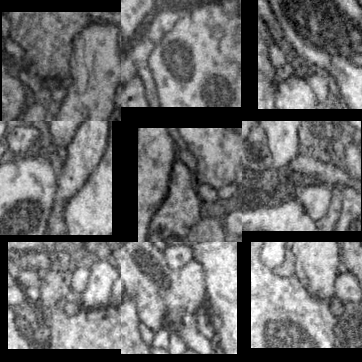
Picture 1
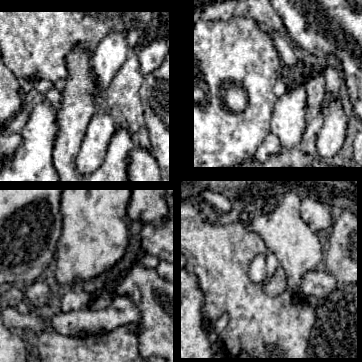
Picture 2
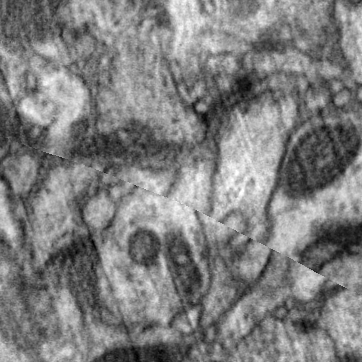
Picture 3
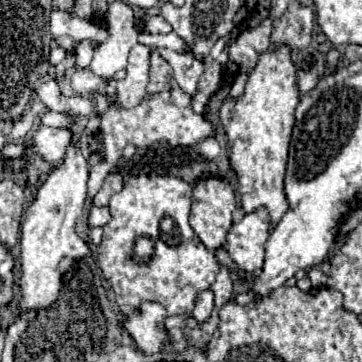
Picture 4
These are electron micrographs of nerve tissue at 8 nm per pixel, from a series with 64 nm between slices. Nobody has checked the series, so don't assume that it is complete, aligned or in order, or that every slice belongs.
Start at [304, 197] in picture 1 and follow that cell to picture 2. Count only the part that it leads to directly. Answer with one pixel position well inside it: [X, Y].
[316, 216]

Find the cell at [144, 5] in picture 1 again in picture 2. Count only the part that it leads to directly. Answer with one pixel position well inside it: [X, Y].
[112, 51]

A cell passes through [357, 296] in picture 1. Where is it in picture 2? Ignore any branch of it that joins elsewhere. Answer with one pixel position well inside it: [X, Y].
[319, 284]

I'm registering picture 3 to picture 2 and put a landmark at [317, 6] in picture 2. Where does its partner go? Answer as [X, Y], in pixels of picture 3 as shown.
[45, 323]

